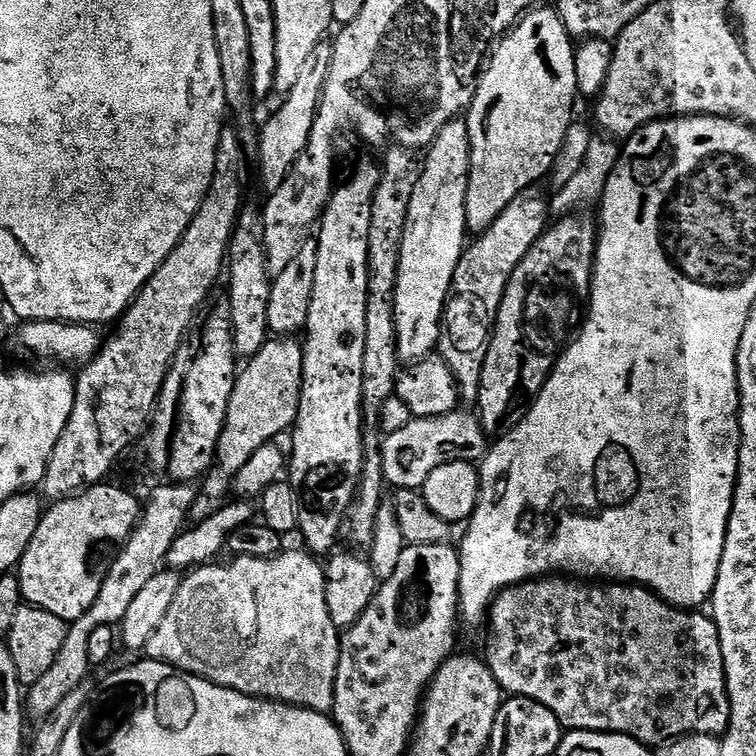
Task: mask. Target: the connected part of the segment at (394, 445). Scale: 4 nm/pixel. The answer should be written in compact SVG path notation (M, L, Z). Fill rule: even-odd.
M457 410L445 416L414 418L402 430L394 430L394 434L383 437L382 466L384 478L393 489L415 488L420 490L426 478L438 470L438 466L446 466L446 462L483 461L489 447L489 437L484 435L480 417L475 411Z

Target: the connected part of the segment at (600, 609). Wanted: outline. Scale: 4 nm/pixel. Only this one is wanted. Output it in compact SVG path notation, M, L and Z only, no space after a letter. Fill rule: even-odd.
M549 574L543 578L529 580L523 584L513 584L510 588L503 588L492 600L486 617L486 629L488 628L488 656L486 655L486 663L494 674L494 678L498 682L500 689L507 693L509 697L525 696L542 706L546 706L558 718L560 725L568 730L575 730L577 732L615 732L621 736L634 738L638 743L645 746L659 746L667 741L693 734L720 738L723 737L724 731L728 728L728 687L724 681L724 659L722 658L722 646L718 638L716 622L712 619L711 615L704 613L703 616L702 613L703 611L700 610L674 608L665 602L665 600L660 599L655 592L643 586L633 586L627 582L585 582L580 578L565 578L560 574Z

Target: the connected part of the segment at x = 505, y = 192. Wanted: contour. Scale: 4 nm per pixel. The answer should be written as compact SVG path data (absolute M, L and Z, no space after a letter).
M537 6L520 17L502 39L491 49L490 59L476 82L476 93L468 107L466 119L470 130L470 170L466 190L466 222L469 233L484 232L518 198L529 191L535 180L551 173L556 157L560 155L568 128L574 123L572 107L578 101L574 58L576 48L573 37L560 21L555 7Z

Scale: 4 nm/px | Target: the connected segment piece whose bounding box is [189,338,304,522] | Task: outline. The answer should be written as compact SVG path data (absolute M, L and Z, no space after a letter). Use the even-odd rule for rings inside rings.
M269 338L262 346L262 350L258 350L258 354L247 357L245 364L248 365L245 368L243 365L236 377L234 394L230 394L230 406L226 410L226 422L216 451L216 463L208 471L207 476L203 477L201 493L191 506L189 516L191 521L203 522L222 508L227 501L228 492L230 494L233 491L238 470L242 470L242 466L246 466L246 462L250 462L250 458L254 458L258 450L262 450L262 446L273 443L280 438L276 436L282 435L284 431L285 435L295 425L304 373L304 349L301 341L296 338Z

